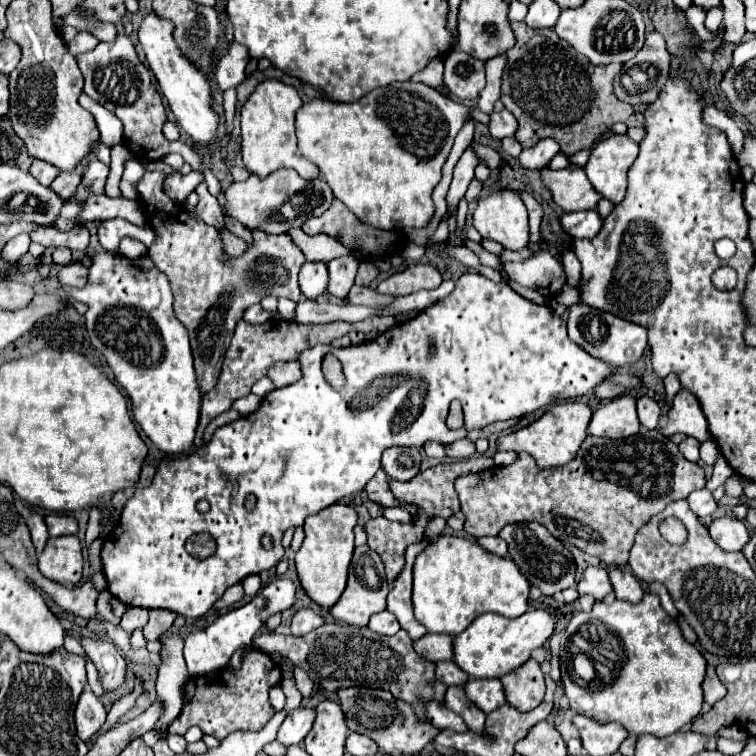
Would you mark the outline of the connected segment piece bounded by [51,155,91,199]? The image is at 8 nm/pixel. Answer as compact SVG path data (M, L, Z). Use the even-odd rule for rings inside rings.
M87 155L87 159L83 159L83 163L79 163L79 167L77 167L75 171L63 171L63 173L51 183L51 189L53 189L57 195L65 197L65 199L73 197L75 191L77 191L77 185L81 183L83 171L85 171L87 165L89 165L89 159L91 159L91 155Z

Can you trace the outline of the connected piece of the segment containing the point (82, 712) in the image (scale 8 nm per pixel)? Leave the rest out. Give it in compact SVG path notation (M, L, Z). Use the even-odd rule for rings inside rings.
M85 689L83 695L79 697L79 703L75 709L77 735L83 741L87 741L101 729L101 725L105 723L105 717L107 717L107 711L105 711L103 703L93 695L93 691Z

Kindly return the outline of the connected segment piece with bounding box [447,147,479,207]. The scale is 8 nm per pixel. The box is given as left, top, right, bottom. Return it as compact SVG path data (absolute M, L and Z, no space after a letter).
M467 147L465 153L461 155L459 163L455 165L455 173L453 173L453 183L449 187L449 193L447 193L447 203L449 207L457 207L459 199L465 195L471 179L475 177L475 167L479 165L479 157L475 153L473 147Z

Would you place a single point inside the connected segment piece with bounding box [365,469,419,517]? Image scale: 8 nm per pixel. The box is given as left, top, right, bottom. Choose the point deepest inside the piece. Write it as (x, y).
(377, 489)

